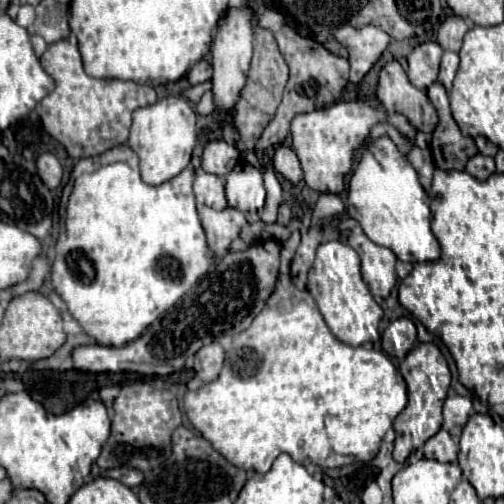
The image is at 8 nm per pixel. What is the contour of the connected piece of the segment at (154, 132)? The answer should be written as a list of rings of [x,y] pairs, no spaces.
[[[167,96],[151,106],[143,106],[133,112],[133,126],[129,134],[129,146],[139,156],[141,178],[159,186],[177,176],[191,160],[193,148],[197,146],[197,116],[183,96]]]

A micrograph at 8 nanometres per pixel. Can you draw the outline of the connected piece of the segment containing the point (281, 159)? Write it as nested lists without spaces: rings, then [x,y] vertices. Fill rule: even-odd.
[[[279,146],[273,156],[273,166],[277,172],[281,172],[289,182],[297,184],[303,178],[297,154],[289,146]]]

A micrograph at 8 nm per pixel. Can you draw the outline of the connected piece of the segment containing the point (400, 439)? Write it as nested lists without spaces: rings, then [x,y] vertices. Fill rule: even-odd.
[[[417,344],[401,362],[401,376],[407,382],[409,402],[405,410],[393,422],[393,430],[397,434],[393,458],[397,462],[405,462],[411,452],[421,448],[425,440],[429,440],[433,434],[439,432],[441,422],[443,422],[441,408],[443,408],[443,402],[447,398],[447,390],[451,384],[451,372],[449,372],[447,360],[435,344]]]

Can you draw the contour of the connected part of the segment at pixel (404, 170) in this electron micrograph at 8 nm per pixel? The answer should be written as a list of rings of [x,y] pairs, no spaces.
[[[389,138],[371,140],[349,182],[347,212],[355,218],[371,242],[387,246],[401,262],[437,262],[439,242],[429,228],[429,196],[419,184],[417,172]]]

